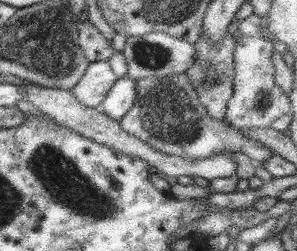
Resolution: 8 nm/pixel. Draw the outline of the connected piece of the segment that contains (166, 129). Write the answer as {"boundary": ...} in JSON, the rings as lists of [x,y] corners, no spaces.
{"boundary":[[[183,73],[135,79],[135,102],[117,122],[125,133],[135,136],[153,150],[187,160],[240,151],[258,164],[275,154],[261,142],[241,135],[239,130],[224,121],[213,119],[199,103],[195,90]]]}

